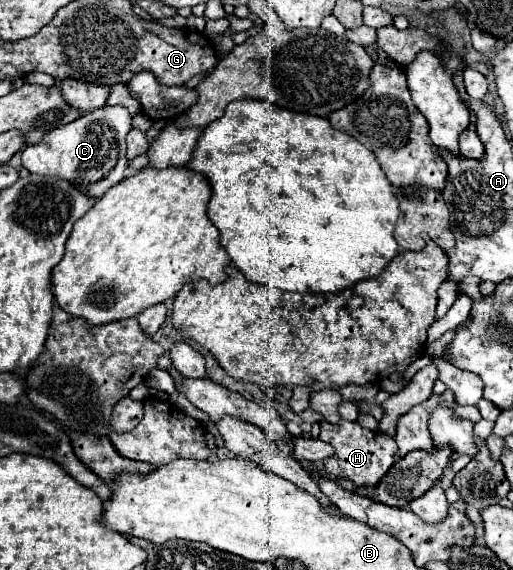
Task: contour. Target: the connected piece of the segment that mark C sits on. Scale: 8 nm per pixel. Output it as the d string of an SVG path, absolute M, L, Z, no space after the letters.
M104 105L98 111L90 111L80 119L62 125L40 143L26 145L22 151L22 165L36 175L56 175L68 179L76 189L88 193L92 199L102 197L112 185L124 179L126 159L126 133L132 129L132 115L126 107Z

